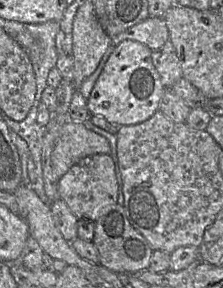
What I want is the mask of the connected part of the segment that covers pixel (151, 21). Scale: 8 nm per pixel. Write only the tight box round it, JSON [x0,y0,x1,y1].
[111,17,169,51]

